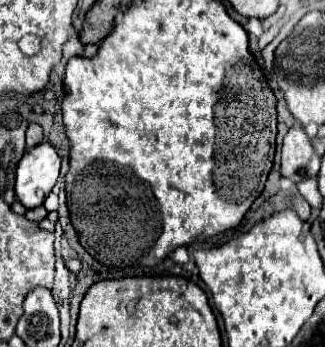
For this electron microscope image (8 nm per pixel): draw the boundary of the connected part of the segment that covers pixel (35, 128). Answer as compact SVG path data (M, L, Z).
M30 124L26 130L26 148L34 148L36 144L40 144L44 140L44 132L40 124Z

